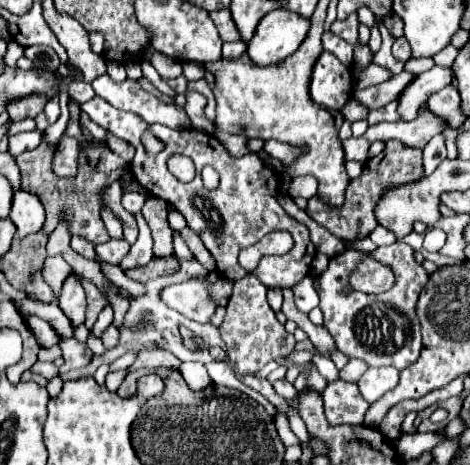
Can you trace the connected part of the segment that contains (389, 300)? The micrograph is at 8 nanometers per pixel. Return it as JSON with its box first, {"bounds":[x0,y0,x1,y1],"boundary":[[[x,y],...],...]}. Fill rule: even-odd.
{"bounds":[317,241,429,369],"boundary":[[[395,241],[387,247],[377,247],[371,253],[347,249],[335,255],[329,261],[329,267],[319,275],[317,293],[321,299],[319,309],[323,311],[323,325],[333,335],[337,349],[347,357],[365,359],[369,367],[393,365],[397,369],[405,369],[415,363],[421,351],[421,333],[419,321],[415,317],[415,303],[427,279],[429,275],[425,273],[425,269],[413,259],[413,249],[401,241]],[[367,255],[375,257],[383,265],[389,265],[395,275],[395,285],[389,291],[377,295],[365,295],[359,291],[345,293],[343,289],[347,287],[349,275]]]}

